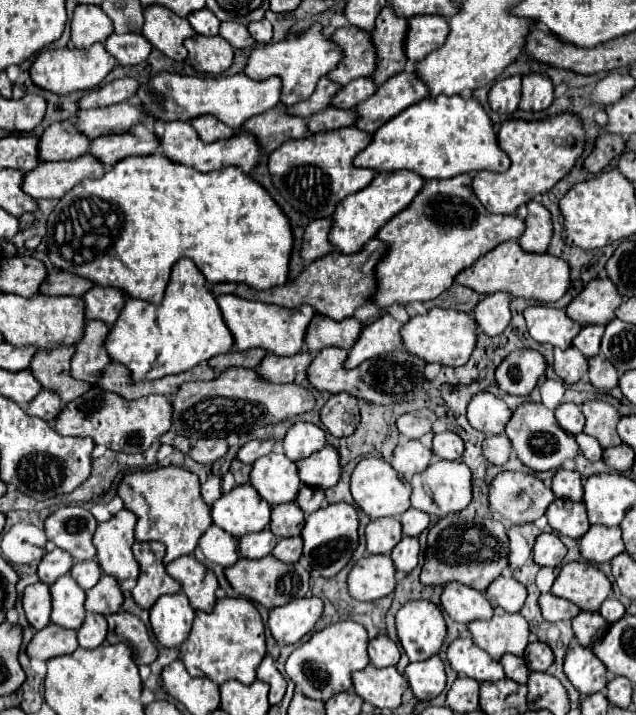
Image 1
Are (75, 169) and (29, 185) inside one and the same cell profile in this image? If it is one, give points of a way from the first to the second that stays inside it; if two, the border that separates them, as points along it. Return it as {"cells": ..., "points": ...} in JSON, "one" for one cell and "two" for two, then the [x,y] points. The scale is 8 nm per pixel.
{"cells":"one","points":[[50,176]]}

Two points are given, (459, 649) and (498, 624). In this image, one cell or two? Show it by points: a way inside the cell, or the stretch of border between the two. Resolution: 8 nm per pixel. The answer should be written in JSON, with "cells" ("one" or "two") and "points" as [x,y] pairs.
{"cells":"two","points":[[472,638],[476,646],[479,646],[480,648],[482,648],[482,650],[488,652],[488,654],[494,660],[500,661]]}

